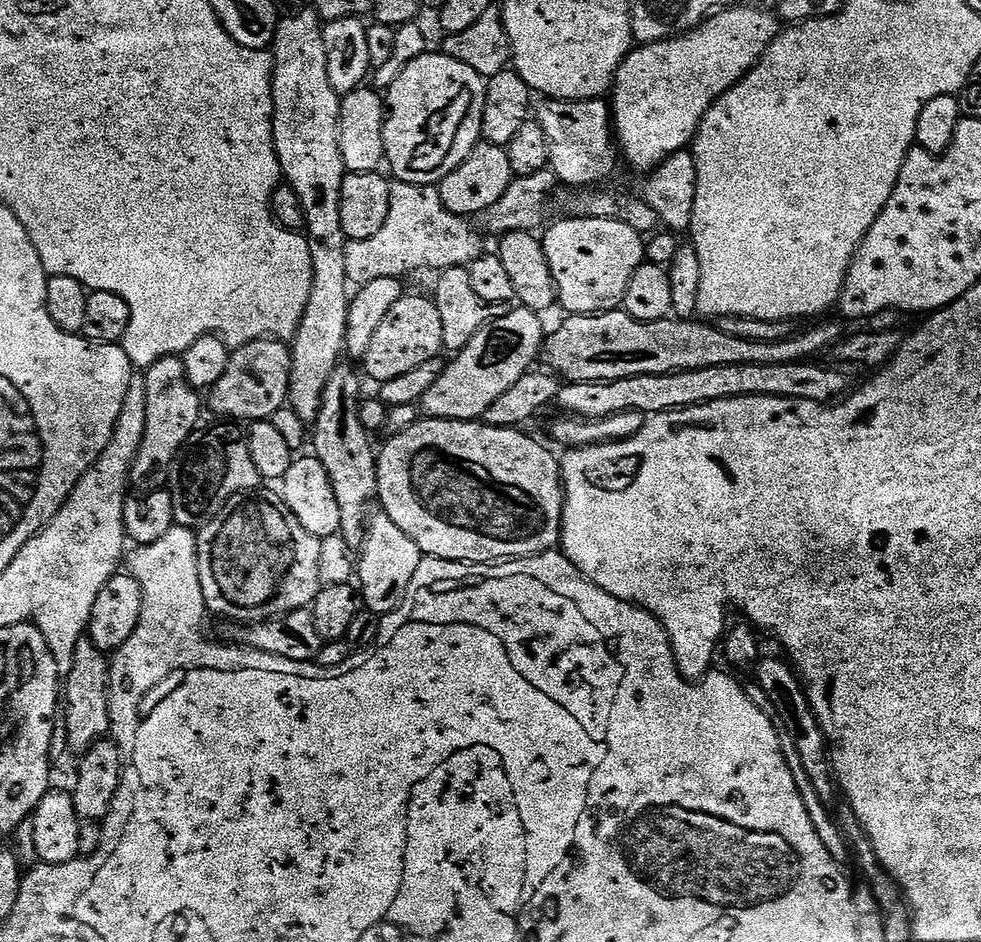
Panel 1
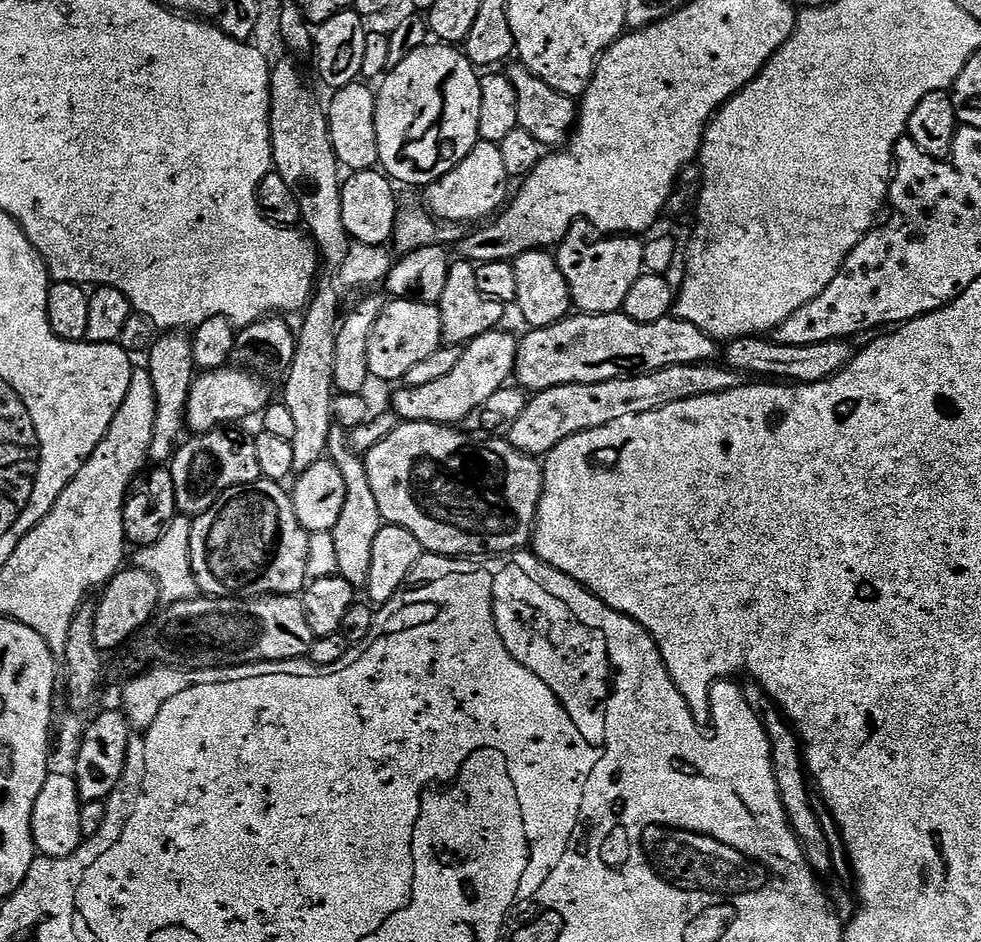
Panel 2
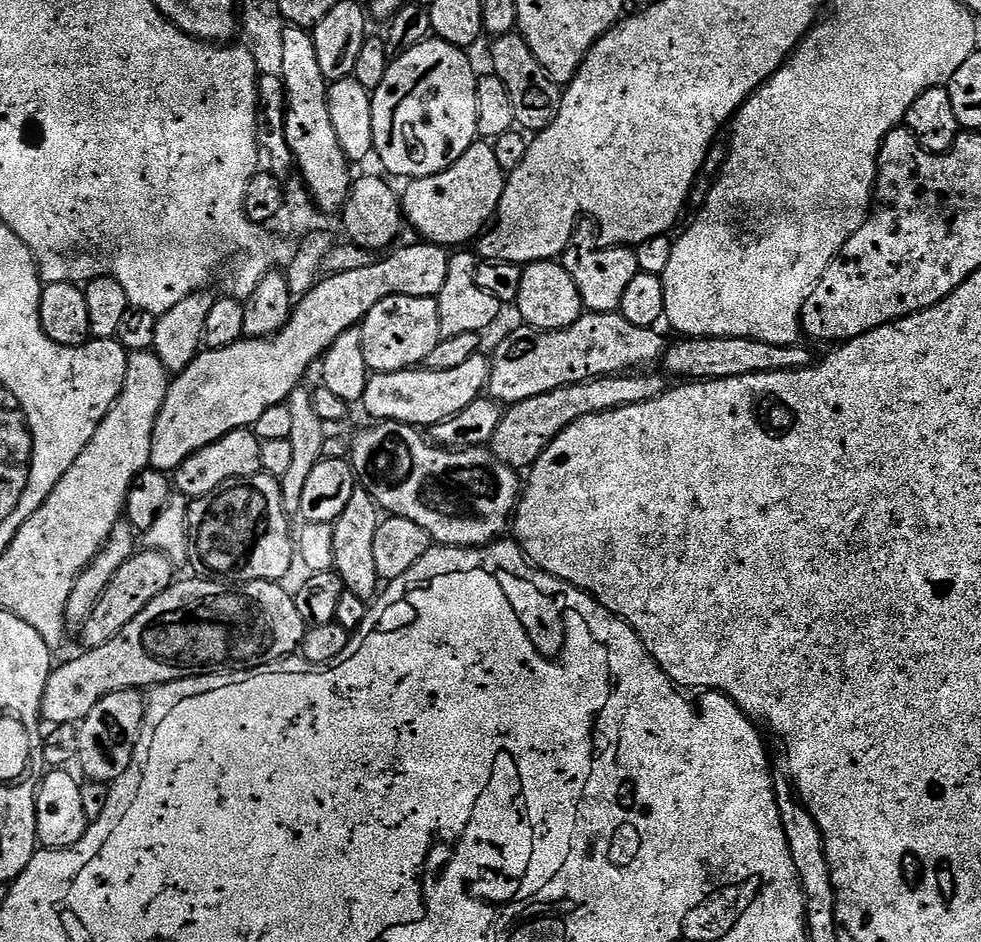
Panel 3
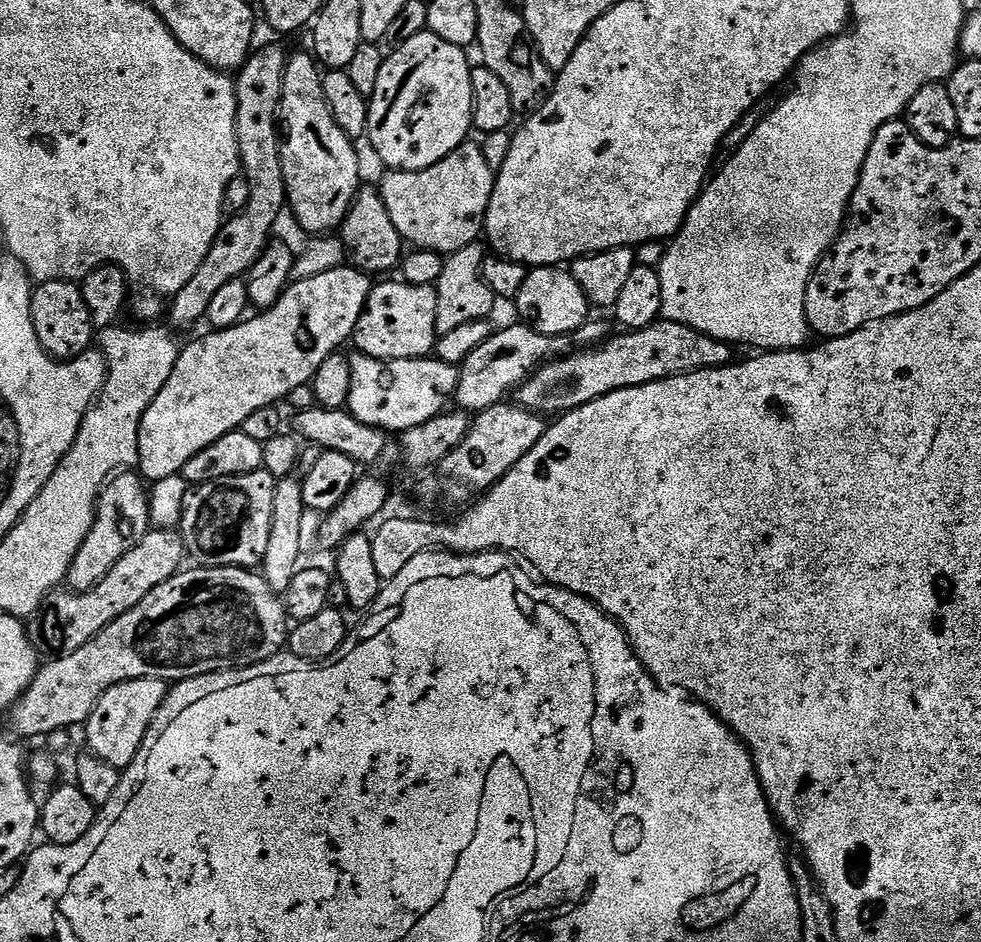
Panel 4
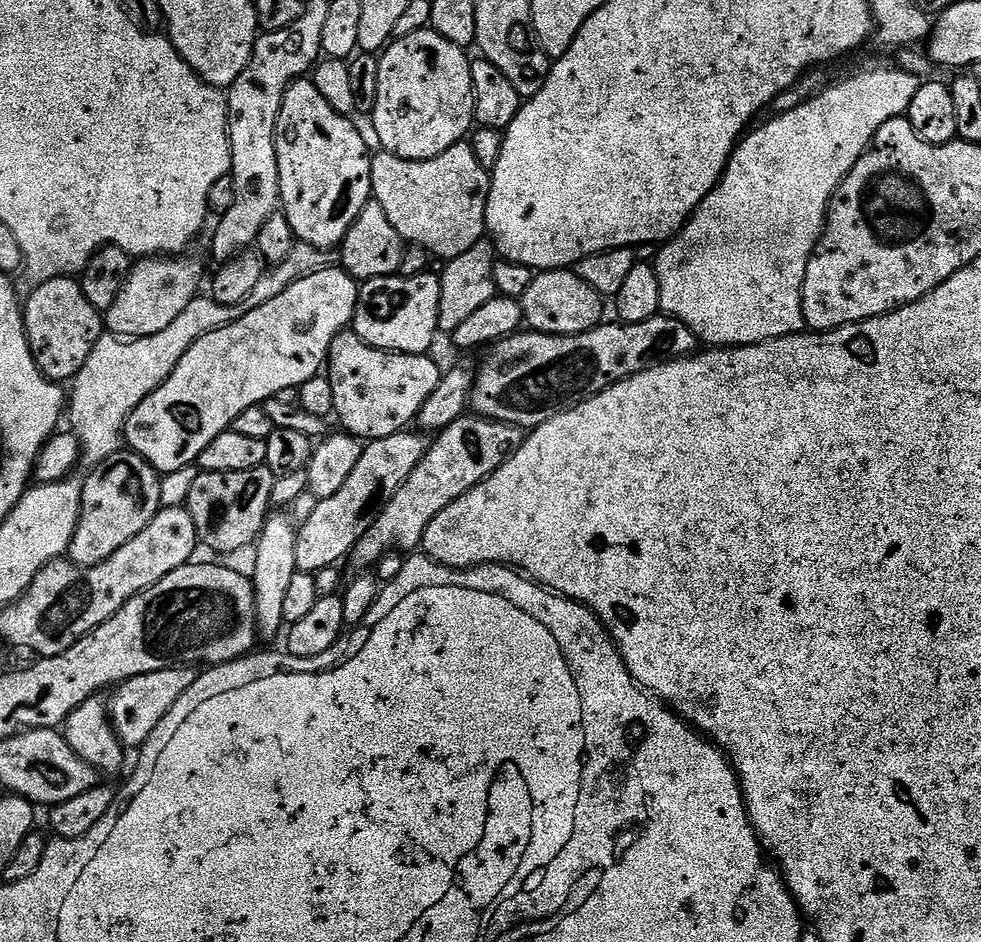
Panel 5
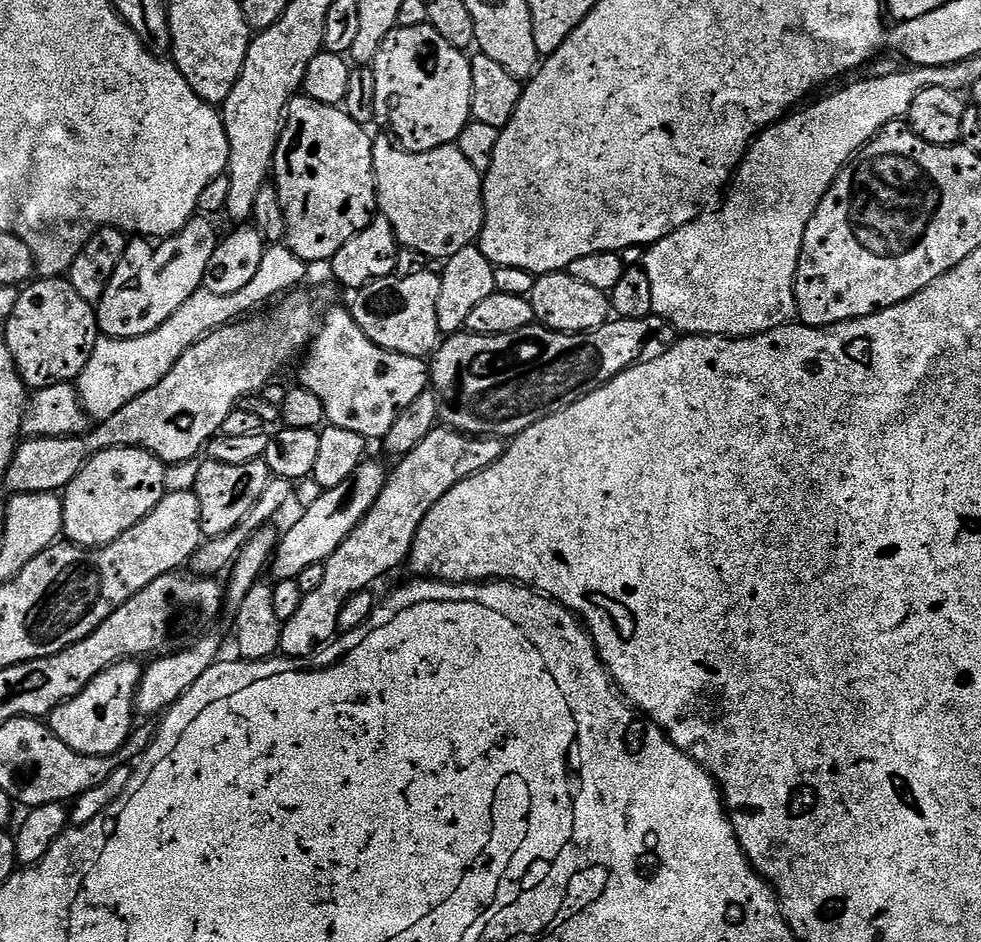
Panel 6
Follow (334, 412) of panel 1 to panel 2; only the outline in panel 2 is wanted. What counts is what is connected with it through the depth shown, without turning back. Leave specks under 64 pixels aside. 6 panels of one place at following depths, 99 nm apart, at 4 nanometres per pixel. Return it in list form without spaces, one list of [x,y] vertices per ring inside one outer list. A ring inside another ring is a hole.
[[[333,427],[326,456],[336,463],[342,478],[346,478],[346,503],[342,505],[338,526],[334,526],[331,532],[334,538],[334,555],[338,558],[338,574],[346,578],[346,582],[350,582],[353,588],[360,590],[367,585],[370,578],[370,562],[374,559],[374,538],[378,538],[378,530],[384,527],[384,519],[378,510],[378,502],[374,499],[374,490],[370,490],[364,461],[348,447],[345,429]]]

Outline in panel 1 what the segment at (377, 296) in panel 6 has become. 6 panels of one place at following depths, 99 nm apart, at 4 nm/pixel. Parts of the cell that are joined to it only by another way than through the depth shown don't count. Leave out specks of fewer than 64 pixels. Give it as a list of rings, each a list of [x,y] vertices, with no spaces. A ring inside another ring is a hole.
[[[405,294],[394,306],[390,306],[390,314],[378,330],[374,330],[374,338],[370,341],[370,350],[366,350],[362,367],[375,382],[383,382],[390,378],[399,378],[422,362],[437,359],[444,352],[442,342],[442,317],[438,314],[435,299],[424,296]]]

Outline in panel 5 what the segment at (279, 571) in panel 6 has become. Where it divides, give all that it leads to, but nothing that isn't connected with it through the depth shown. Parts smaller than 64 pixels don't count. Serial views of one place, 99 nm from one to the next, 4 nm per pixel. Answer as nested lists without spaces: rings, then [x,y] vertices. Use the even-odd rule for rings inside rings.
[[[416,430],[395,432],[386,438],[367,441],[362,458],[358,458],[346,483],[331,498],[316,500],[304,525],[299,525],[296,534],[297,569],[320,574],[323,568],[328,568],[339,560],[347,561],[356,543],[364,537],[376,519],[376,513],[400,489],[402,482],[414,474],[414,466],[422,462],[428,446],[429,441]]]

